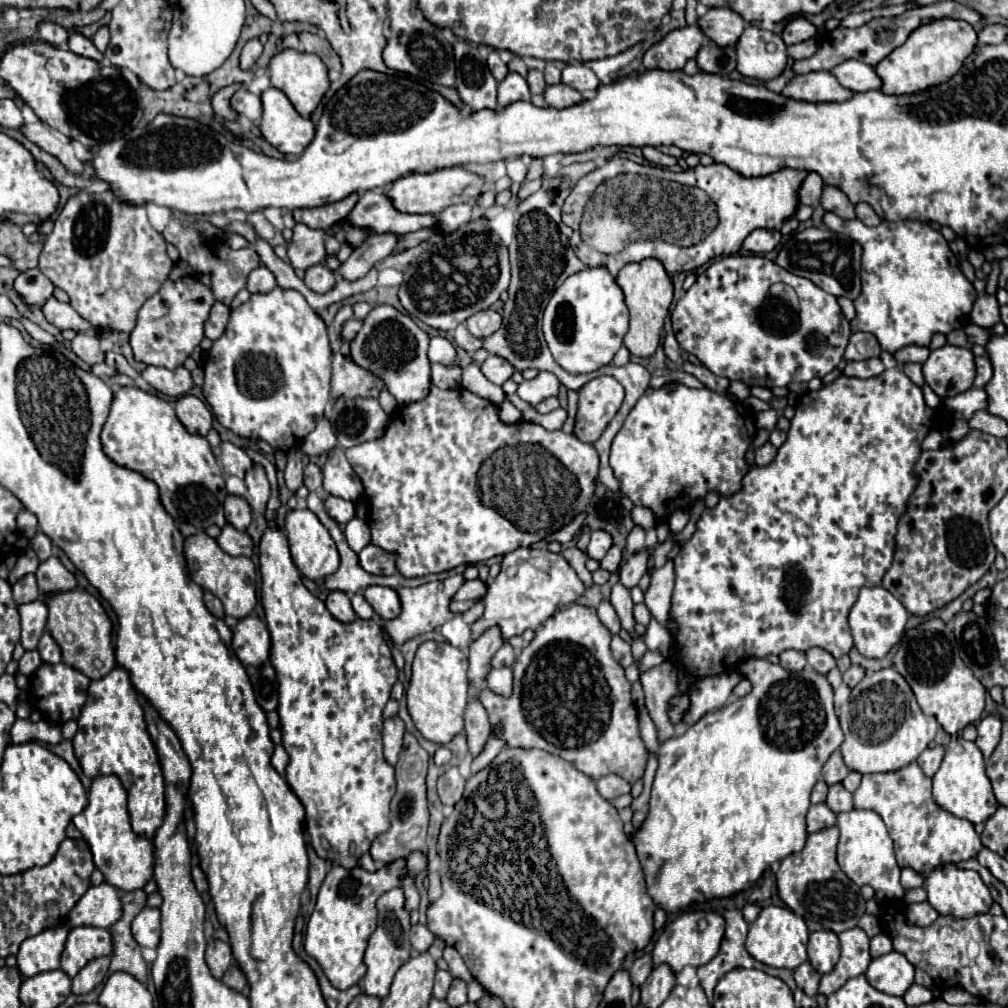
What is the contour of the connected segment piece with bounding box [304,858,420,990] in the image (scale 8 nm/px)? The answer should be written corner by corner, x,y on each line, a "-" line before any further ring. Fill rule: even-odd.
398,858
390,864
380,864
380,868
370,874
364,868
346,870
340,866
332,866
328,876
322,882
322,888
318,892
318,900
314,906
314,912
306,926
306,938
304,938
304,950
308,956
312,956
324,970
326,978
332,982
338,990
348,990
366,974
366,966
362,962
366,944
370,934
376,930
376,900
390,888
400,886
406,894
406,908
416,910
420,896
414,886
414,880
406,876
404,880
398,880
398,874
406,872
404,858
-
360,898
358,904
352,900

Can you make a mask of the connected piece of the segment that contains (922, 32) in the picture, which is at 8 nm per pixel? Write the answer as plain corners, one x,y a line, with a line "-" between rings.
936,18
932,22
918,26
900,48
892,50
874,68
876,74
884,82
882,92
884,94
914,94
934,84
946,82
960,70
960,66
964,64
964,58
972,54
976,44
978,44
978,32
972,28
972,24
964,20

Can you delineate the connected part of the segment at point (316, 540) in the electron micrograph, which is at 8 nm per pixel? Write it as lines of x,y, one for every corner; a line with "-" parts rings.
292,510
286,516
286,534
290,540
290,552
292,552
292,560
296,564
296,568
300,570
302,576
306,576
308,580
318,580
318,578
326,578
330,574
334,574
338,570
338,550
334,540
330,538
328,530
322,526
322,522
318,520
318,516
310,510

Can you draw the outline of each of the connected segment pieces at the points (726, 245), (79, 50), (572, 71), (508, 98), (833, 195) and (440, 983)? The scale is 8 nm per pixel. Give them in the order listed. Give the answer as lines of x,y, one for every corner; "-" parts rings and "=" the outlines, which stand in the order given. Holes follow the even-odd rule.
614,156
608,160
606,166
596,168
594,172
582,176
572,192
568,194
564,206
562,206
562,222
568,224
574,234
572,234
572,248
576,256
586,264
586,266
604,266
612,276
618,276
620,268
630,264
630,262
640,262
646,258
656,258
662,262
666,272
670,276
680,274
680,272
692,272
704,264
708,264
714,258
720,256
730,256
740,252
744,238
756,230
780,230
782,224
794,216
798,208
798,190
808,176
806,170
790,170
782,168
774,174
760,176
760,178
746,178
726,164
712,164
712,166
696,166
686,172
670,172
662,168
652,168
652,166
642,166
632,160
624,160
620,156
-
616,174
644,174
648,178
660,180
660,194
648,194
644,198
644,212
634,212
634,218
638,218
640,224
646,224
640,218
648,218
650,232
654,232
652,240
640,240
628,244
626,250
614,256
600,254
586,246
580,240
580,220
586,202
592,198
594,190
598,188
600,182
614,178
=
72,32
72,34
70,34
68,48
70,48
74,54
80,54
80,56
92,58
92,60
96,60
96,62
102,62
102,60
104,60
104,56
96,50
96,46
92,44
92,40
84,38
84,36
78,34
78,32
=
580,62
568,64
562,70
562,82
572,86
578,92
596,92
600,86
600,80
596,78
596,74
586,64
580,64
=
510,72
510,74
498,84
498,106
504,108
504,106
510,106
512,102
518,102
518,100
530,102
530,100
532,100
532,94
530,94
530,90
528,90
526,80
524,80
520,74
=
826,186
822,192
822,208
826,212
834,212
844,220
852,220
856,216
854,204
846,198
846,194
834,186
=
438,970
436,972
436,980
434,980
434,994
432,996
438,998
438,1000
444,1000
446,994
448,994
450,982
452,982
452,974
444,972
444,970

